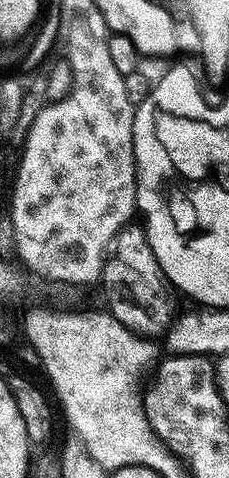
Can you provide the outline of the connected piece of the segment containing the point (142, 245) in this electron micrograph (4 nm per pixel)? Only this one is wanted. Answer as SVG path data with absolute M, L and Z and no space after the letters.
M128 224L115 237L113 249L103 265L102 286L103 294L107 297L106 309L132 334L166 335L177 317L176 291L157 264L157 256L153 256L153 248L149 248L147 232L142 225Z

